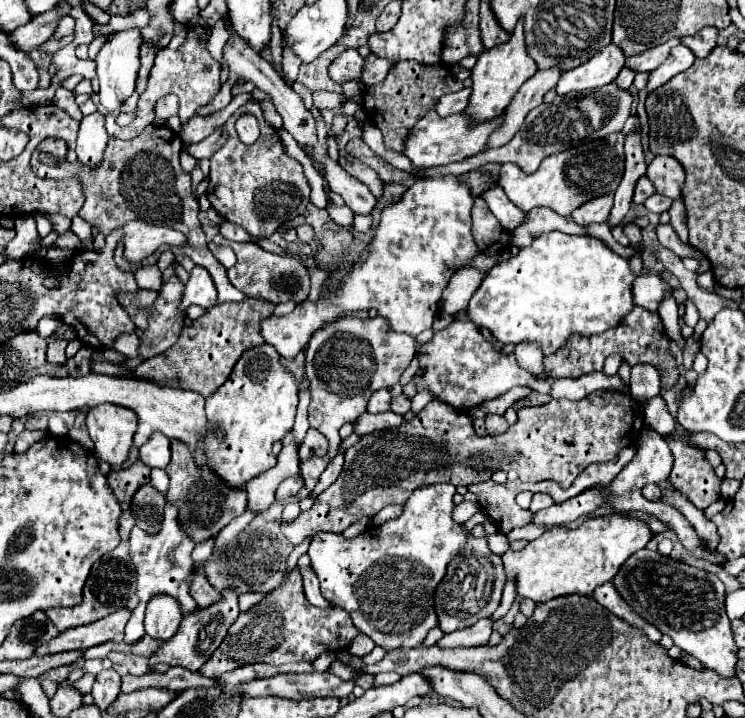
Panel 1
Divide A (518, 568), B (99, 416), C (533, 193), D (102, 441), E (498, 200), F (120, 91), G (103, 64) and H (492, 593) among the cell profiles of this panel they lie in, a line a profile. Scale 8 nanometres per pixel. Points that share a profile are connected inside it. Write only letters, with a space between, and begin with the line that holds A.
A
B D
C
E
F G
H

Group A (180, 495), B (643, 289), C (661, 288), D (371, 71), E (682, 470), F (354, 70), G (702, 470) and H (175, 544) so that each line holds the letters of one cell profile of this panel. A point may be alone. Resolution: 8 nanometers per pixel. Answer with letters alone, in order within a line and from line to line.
A
B C
D
E G
F
H

